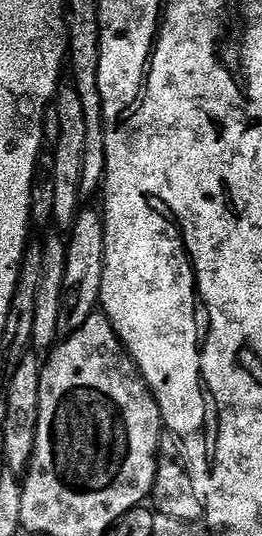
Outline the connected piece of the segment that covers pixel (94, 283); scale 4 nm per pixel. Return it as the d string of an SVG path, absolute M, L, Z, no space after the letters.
M85 206L76 216L76 223L72 227L70 238L67 240L65 249L65 279L61 291L61 313L58 315L57 333L60 337L67 337L81 329L92 313L97 310L106 253L103 214L97 208L95 211L94 208Z

